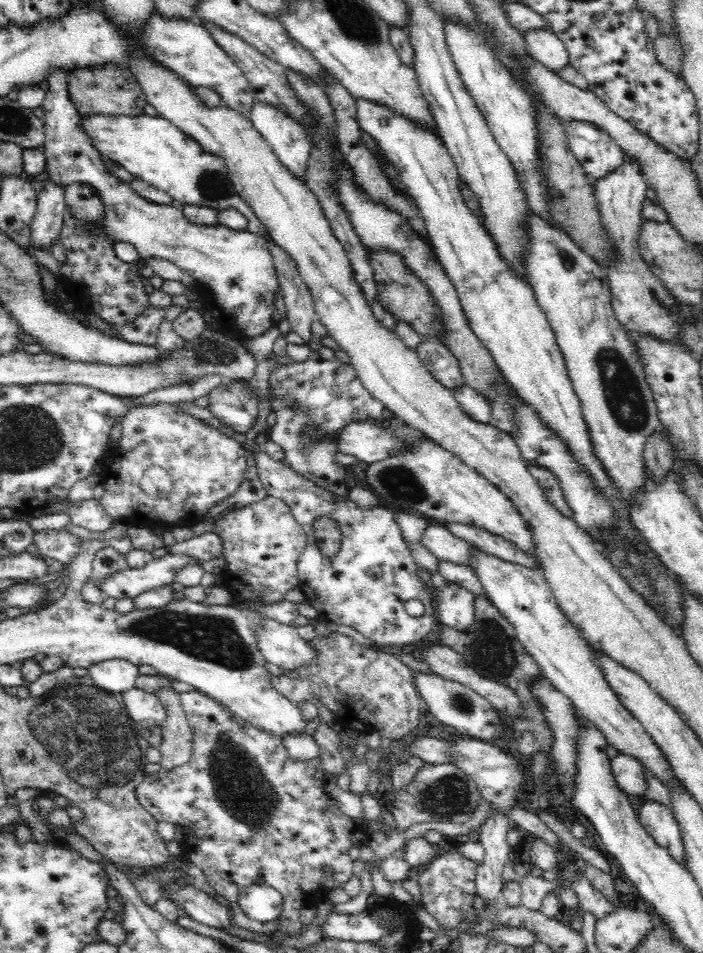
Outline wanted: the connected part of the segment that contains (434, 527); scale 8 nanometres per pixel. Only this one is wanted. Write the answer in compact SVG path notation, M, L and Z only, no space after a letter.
M430 523L424 530L420 542L442 562L468 565L470 543L454 536L440 523Z

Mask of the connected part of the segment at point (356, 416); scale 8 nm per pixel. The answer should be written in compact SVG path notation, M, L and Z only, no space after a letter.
M322 347L312 354L305 362L286 364L279 369L272 370L270 374L270 388L272 397L272 411L276 413L276 423L269 427L270 440L275 442L284 451L281 463L292 469L299 476L308 479L309 482L331 492L336 498L347 498L349 488L346 488L346 467L336 463L334 456L338 454L336 449L336 434L346 425L354 422L378 421L383 419L384 404L375 400L363 386L360 376L357 376L356 368L350 364L342 364L335 356L335 351Z

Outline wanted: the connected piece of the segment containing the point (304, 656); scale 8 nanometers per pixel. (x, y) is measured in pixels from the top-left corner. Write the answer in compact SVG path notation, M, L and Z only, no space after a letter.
M265 618L258 627L258 649L267 662L283 670L296 670L316 660L318 653L312 645L300 638L297 630Z

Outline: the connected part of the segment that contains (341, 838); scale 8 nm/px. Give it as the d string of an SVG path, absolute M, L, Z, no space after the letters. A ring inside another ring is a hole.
M188 691L179 693L179 699L184 709L187 723L190 725L193 737L192 746L193 751L191 754L191 759L176 769L172 770L161 770L158 773L151 775L145 775L143 781L135 788L135 797L138 802L146 809L148 813L155 817L157 822L166 821L170 824L181 826L186 829L186 832L190 833L190 838L182 844L183 851L182 856L185 857L187 861L194 864L197 868L202 870L205 875L205 880L209 884L216 894L225 897L229 902L228 912L230 912L230 921L232 925L240 926L242 928L256 931L263 934L272 934L280 930L286 934L296 935L303 928L304 924L301 921L300 910L305 906L315 905L320 902L320 900L326 897L323 889L334 889L336 887L344 887L344 884L351 880L352 871L354 869L354 861L350 858L349 851L352 846L356 845L360 848L363 845L369 845L369 834L370 832L364 828L364 824L356 823L352 819L349 819L344 815L340 808L332 803L330 797L324 791L324 786L326 786L326 772L322 768L322 761L318 758L312 758L310 760L292 760L292 757L286 752L286 747L283 745L282 738L274 736L273 734L268 734L264 732L261 728L256 727L254 724L250 724L247 720L240 718L238 715L233 714L229 708L225 707L225 710L210 698L208 695L200 691ZM325 867L331 867L333 870L333 875L328 878L322 872ZM252 884L266 884L274 888L280 895L282 895L284 900L284 905L282 905L282 912L274 919L272 922L265 922L264 924L258 924L258 922L253 921L252 918L248 918L244 911L240 909L239 893L246 886L251 886Z

